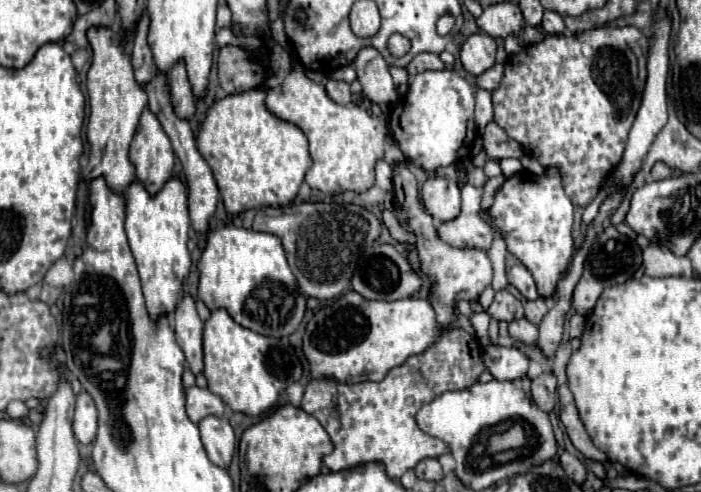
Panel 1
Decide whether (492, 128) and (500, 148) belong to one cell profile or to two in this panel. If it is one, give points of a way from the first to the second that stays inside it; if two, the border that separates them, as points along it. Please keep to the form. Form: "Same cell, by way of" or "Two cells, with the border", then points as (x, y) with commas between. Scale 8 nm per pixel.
Same cell, by way of (493, 149)

